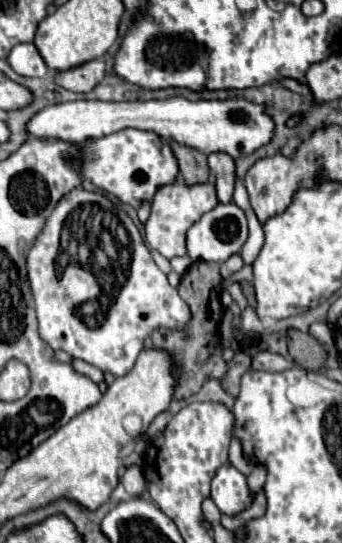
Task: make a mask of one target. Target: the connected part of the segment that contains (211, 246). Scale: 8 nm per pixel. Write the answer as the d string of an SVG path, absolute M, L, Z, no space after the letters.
M218 202L210 212L202 214L202 218L188 230L188 256L192 260L212 260L212 262L226 262L232 254L238 254L248 238L248 224L246 214L234 204Z

